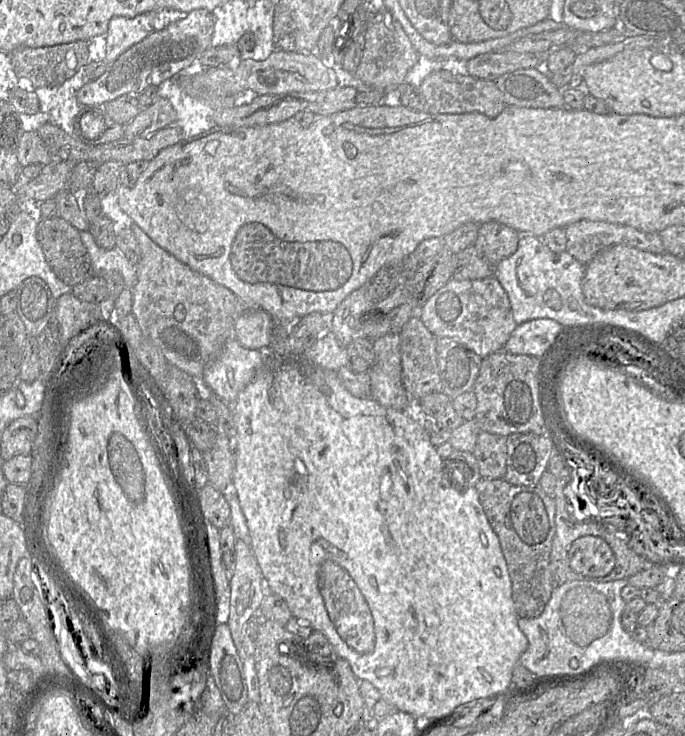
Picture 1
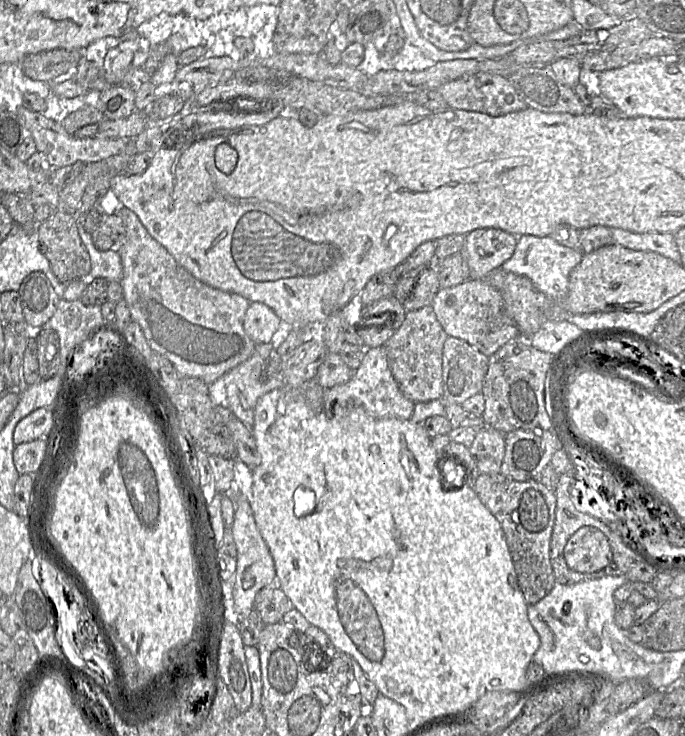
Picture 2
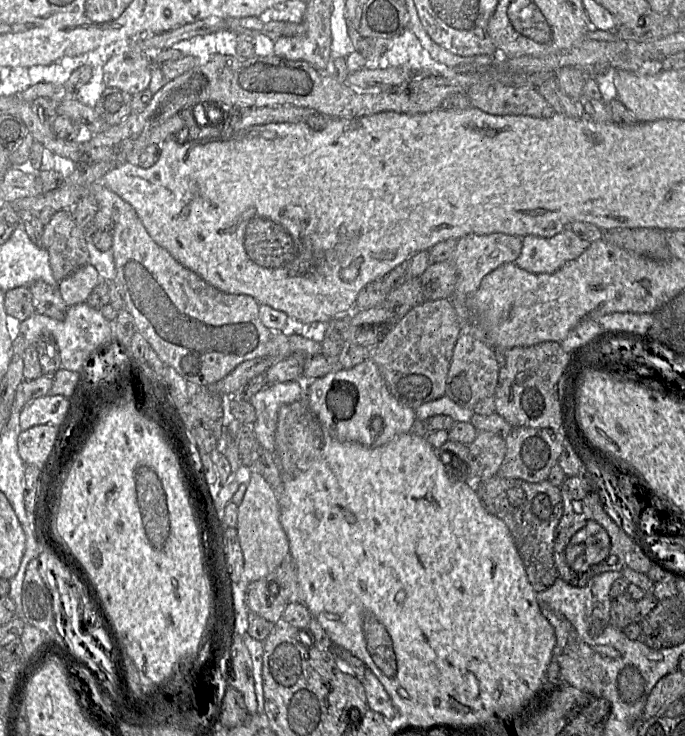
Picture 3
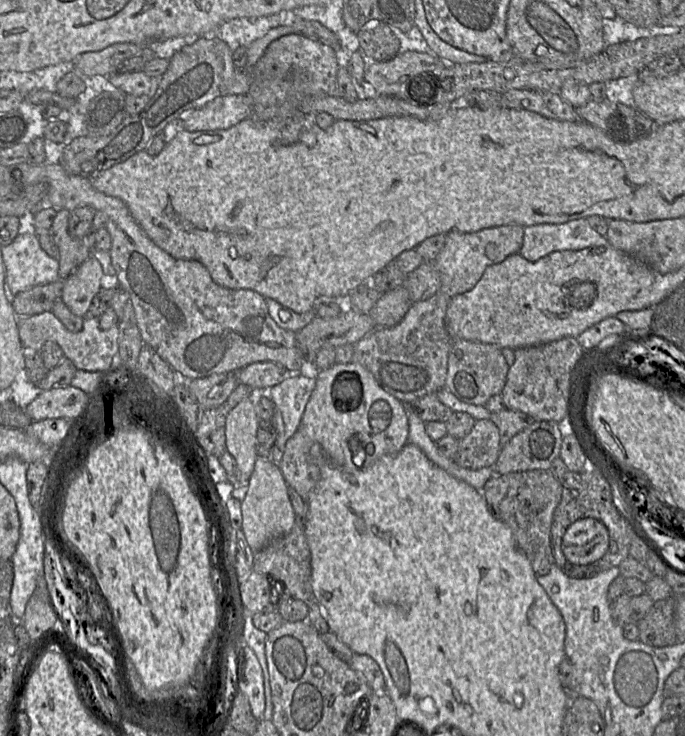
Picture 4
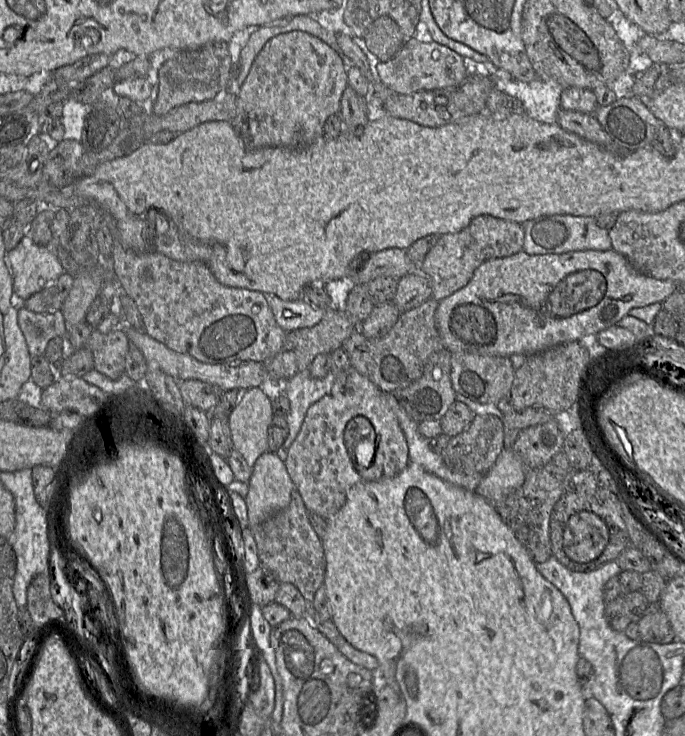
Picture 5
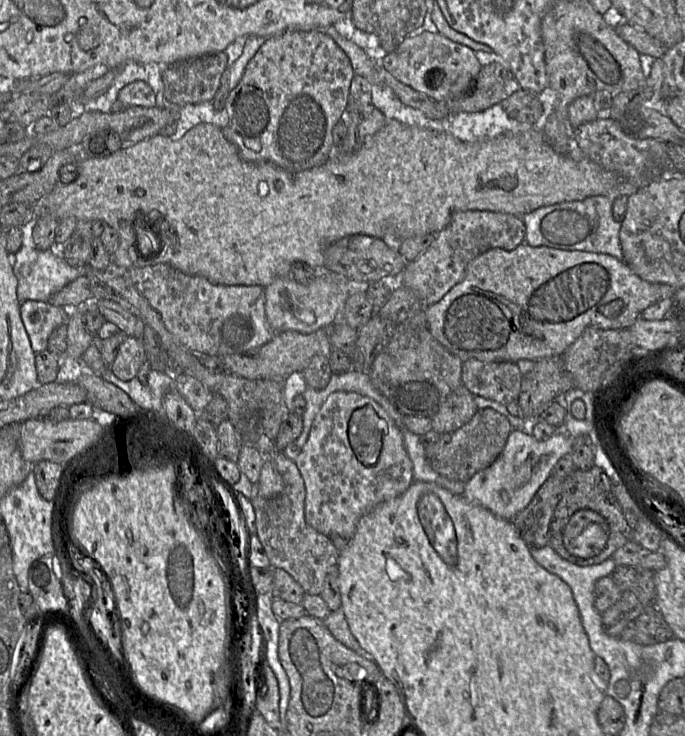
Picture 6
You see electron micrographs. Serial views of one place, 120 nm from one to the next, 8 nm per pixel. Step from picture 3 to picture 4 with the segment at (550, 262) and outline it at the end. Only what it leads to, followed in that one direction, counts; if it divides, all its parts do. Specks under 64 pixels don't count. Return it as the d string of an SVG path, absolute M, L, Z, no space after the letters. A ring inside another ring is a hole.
M580 218L563 224L538 224L525 227L523 245L519 254L529 262L536 262L553 252L580 251L606 244L608 244L606 236L593 230L586 218Z

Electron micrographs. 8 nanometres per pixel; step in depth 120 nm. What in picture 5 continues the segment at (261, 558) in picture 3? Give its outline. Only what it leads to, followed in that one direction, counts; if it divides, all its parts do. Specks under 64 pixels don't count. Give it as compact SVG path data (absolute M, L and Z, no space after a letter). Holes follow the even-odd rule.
M275 452L260 455L248 482L248 494L244 498L250 527L256 527L269 517L285 509L294 490L285 463Z

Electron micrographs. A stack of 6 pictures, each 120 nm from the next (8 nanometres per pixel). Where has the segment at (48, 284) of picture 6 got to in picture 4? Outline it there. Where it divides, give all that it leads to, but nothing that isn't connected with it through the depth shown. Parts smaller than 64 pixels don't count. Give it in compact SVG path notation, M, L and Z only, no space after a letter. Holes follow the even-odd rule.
M25 227L13 242L1 248L5 283L13 295L59 279L59 262L41 247L32 227Z

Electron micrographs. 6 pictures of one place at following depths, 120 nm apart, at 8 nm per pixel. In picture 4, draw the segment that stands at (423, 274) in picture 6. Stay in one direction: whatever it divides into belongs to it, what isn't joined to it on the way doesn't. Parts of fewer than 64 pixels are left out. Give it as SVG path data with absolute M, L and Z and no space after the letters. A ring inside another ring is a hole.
M520 225L492 227L470 233L446 234L446 243L433 261L441 277L440 292L453 298L473 289L489 266L501 263L519 253L523 245L523 235L524 227Z

